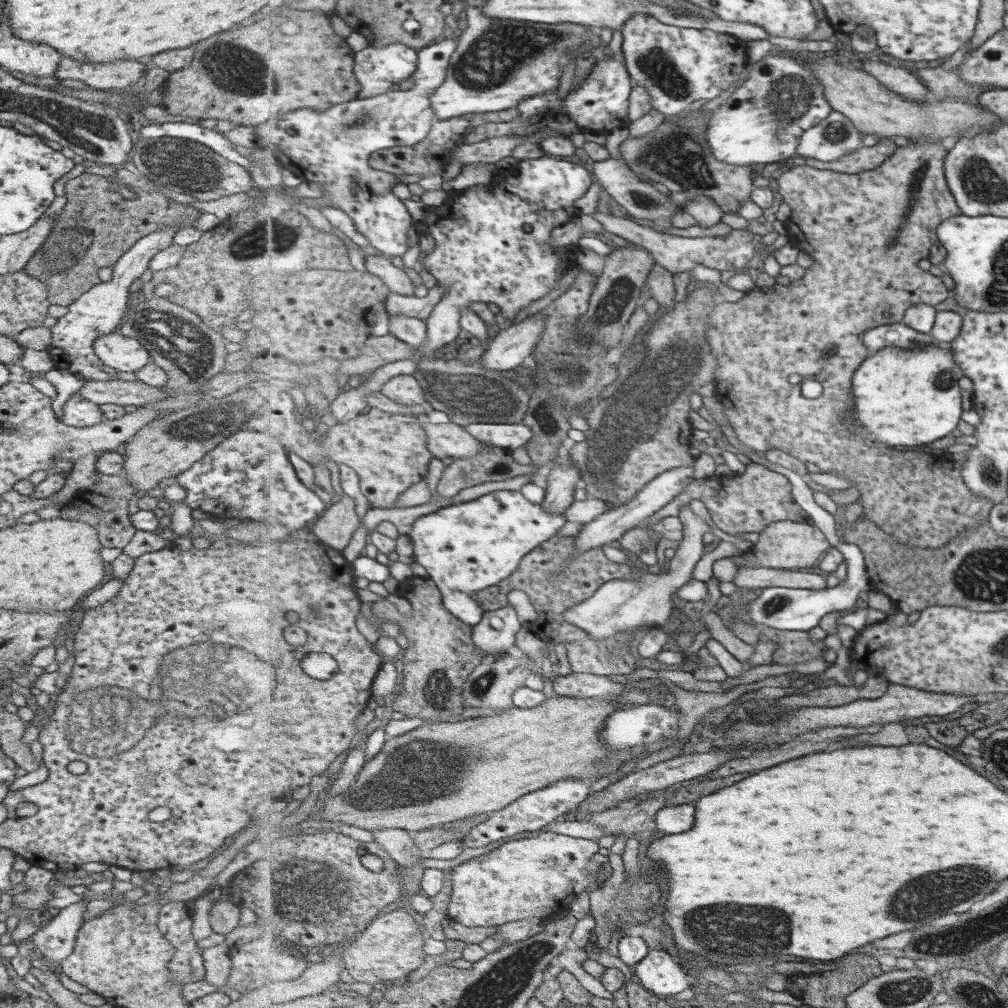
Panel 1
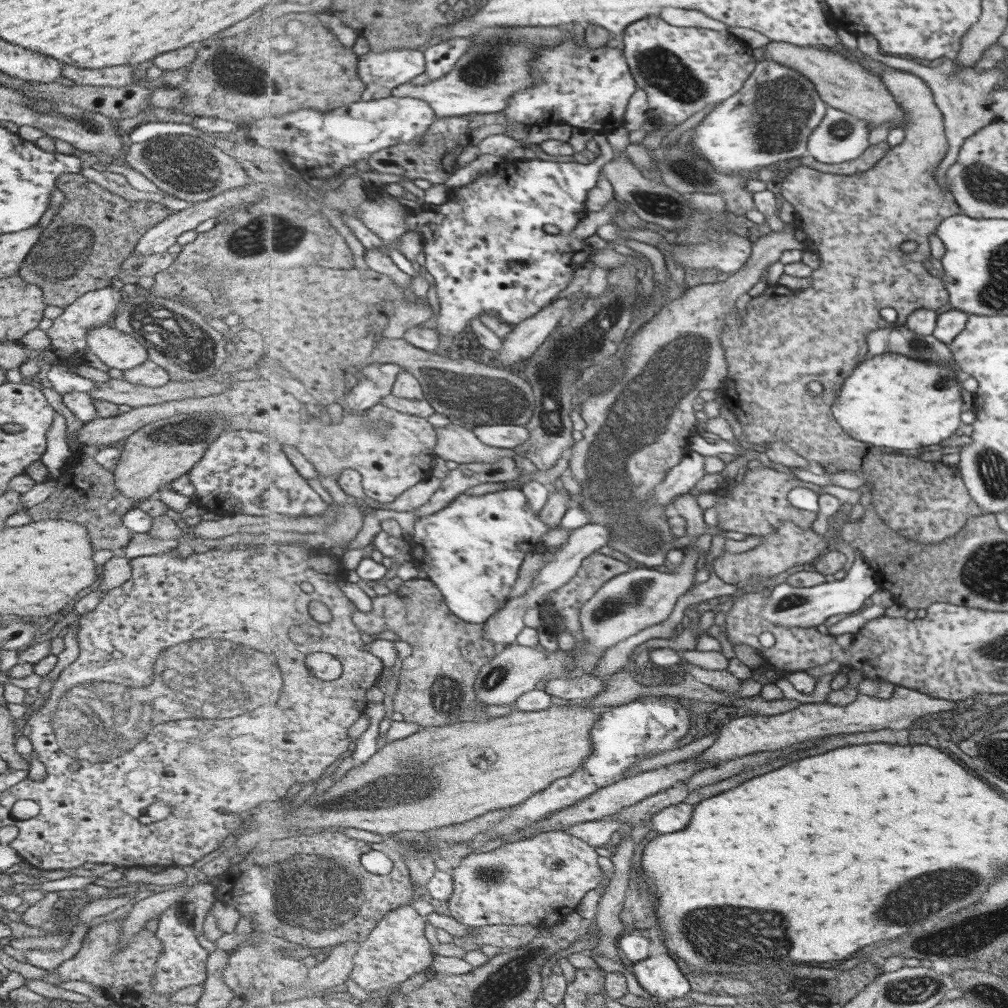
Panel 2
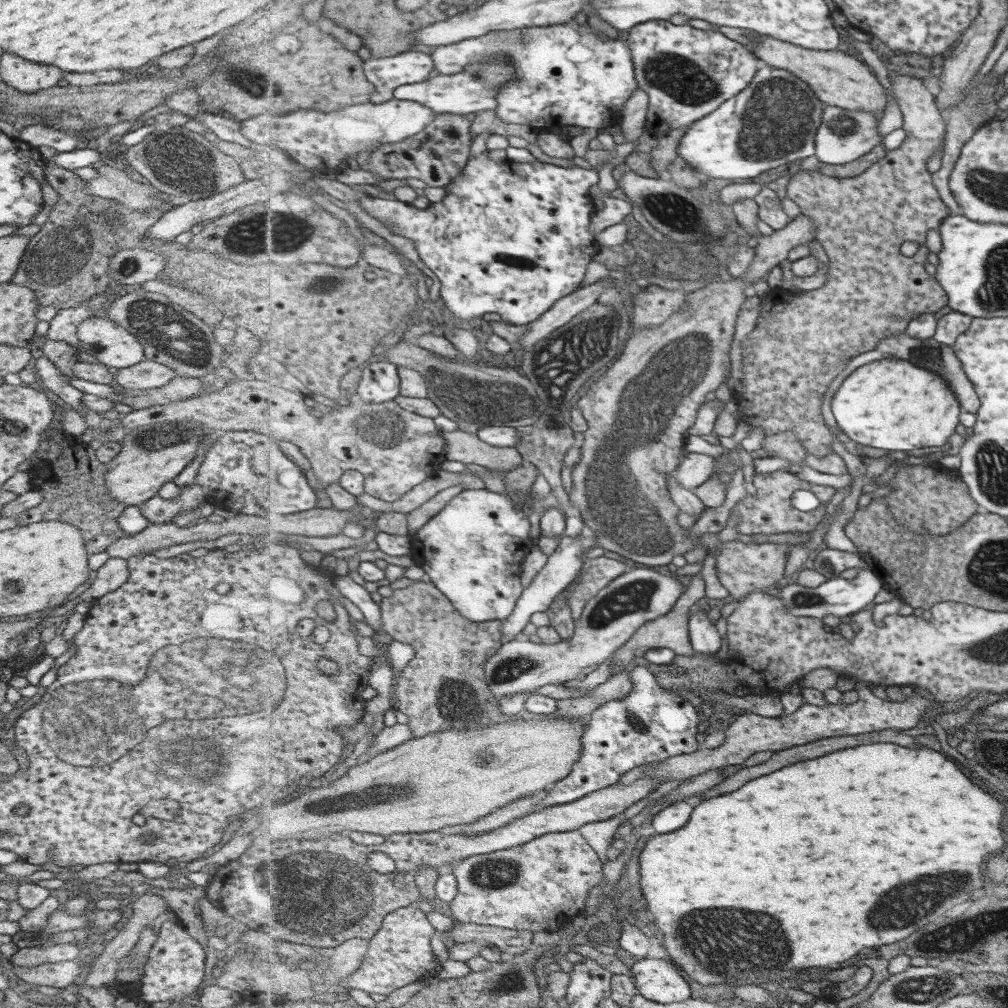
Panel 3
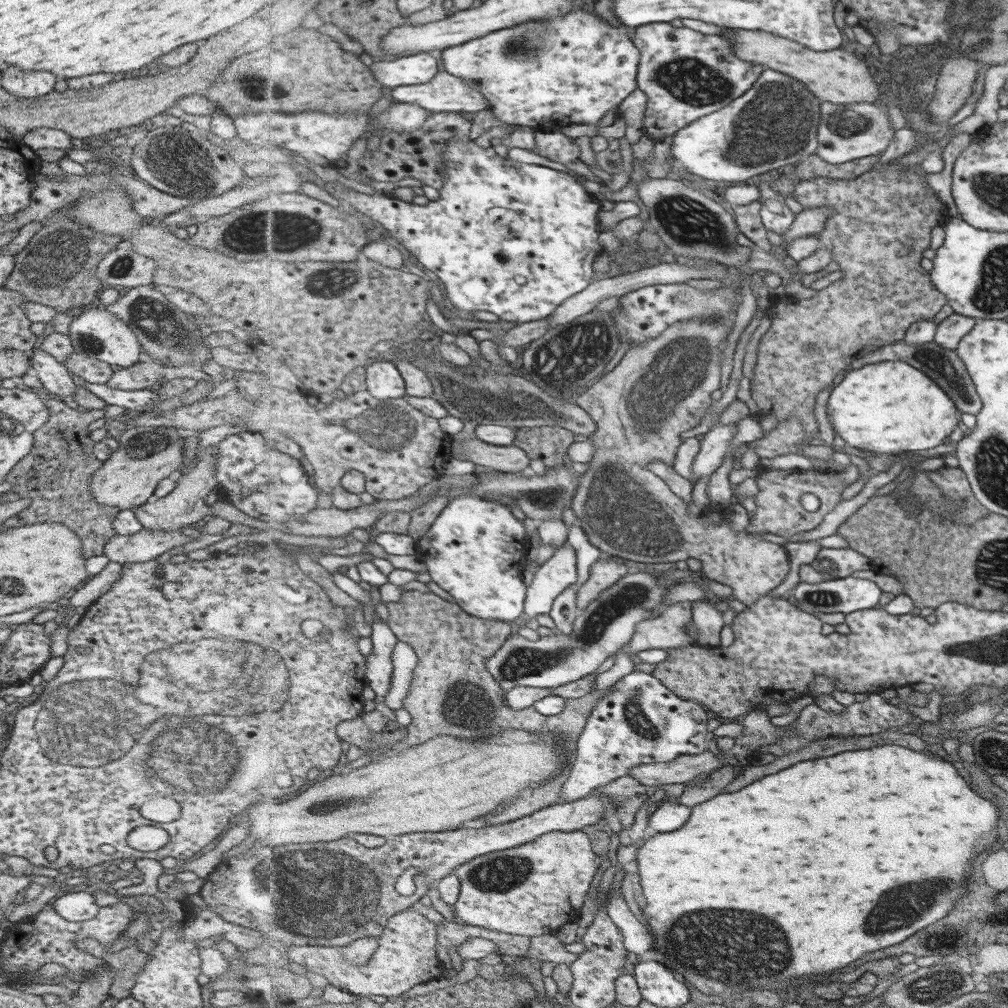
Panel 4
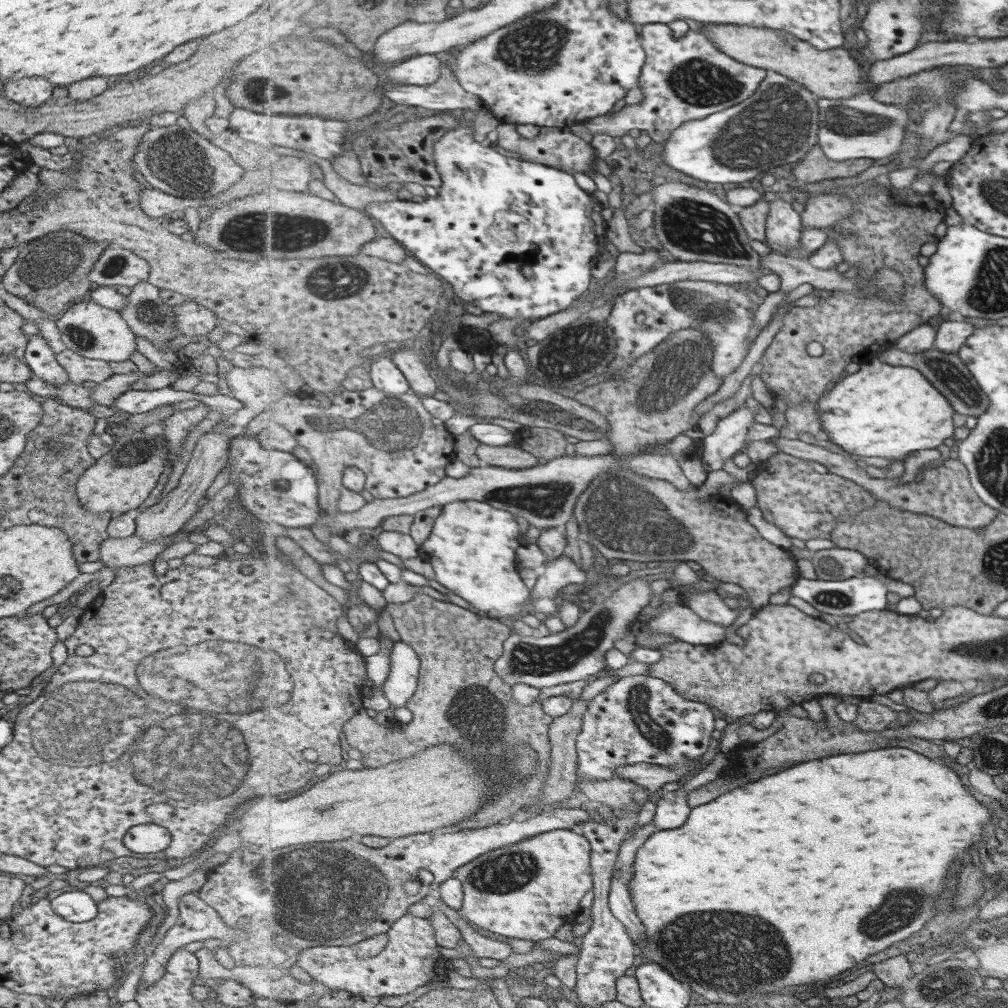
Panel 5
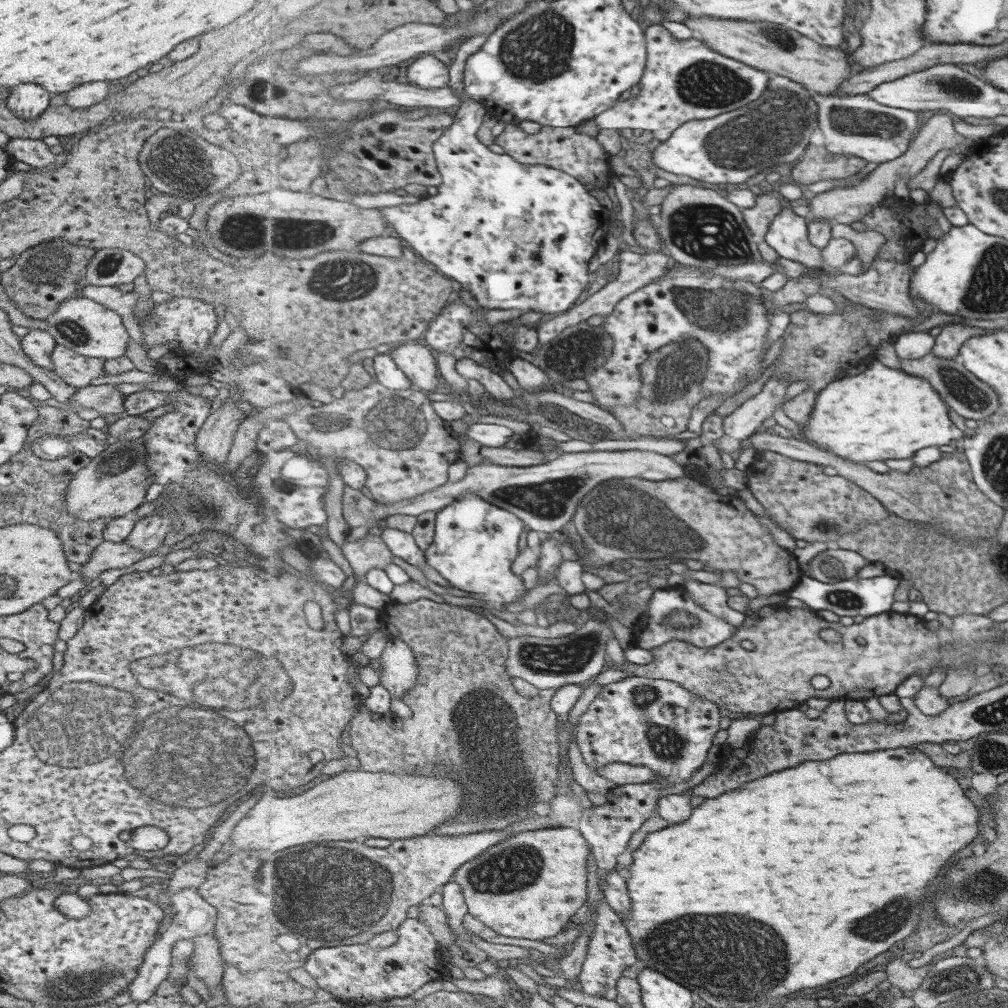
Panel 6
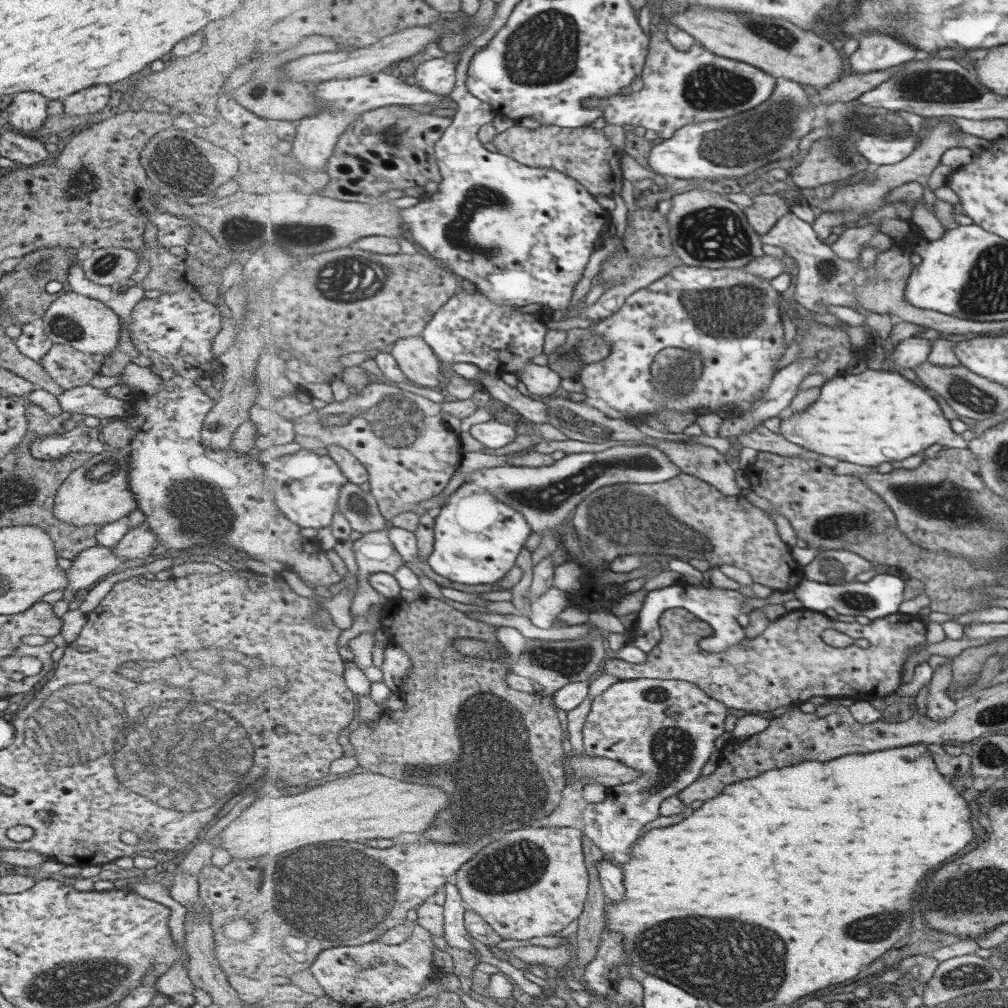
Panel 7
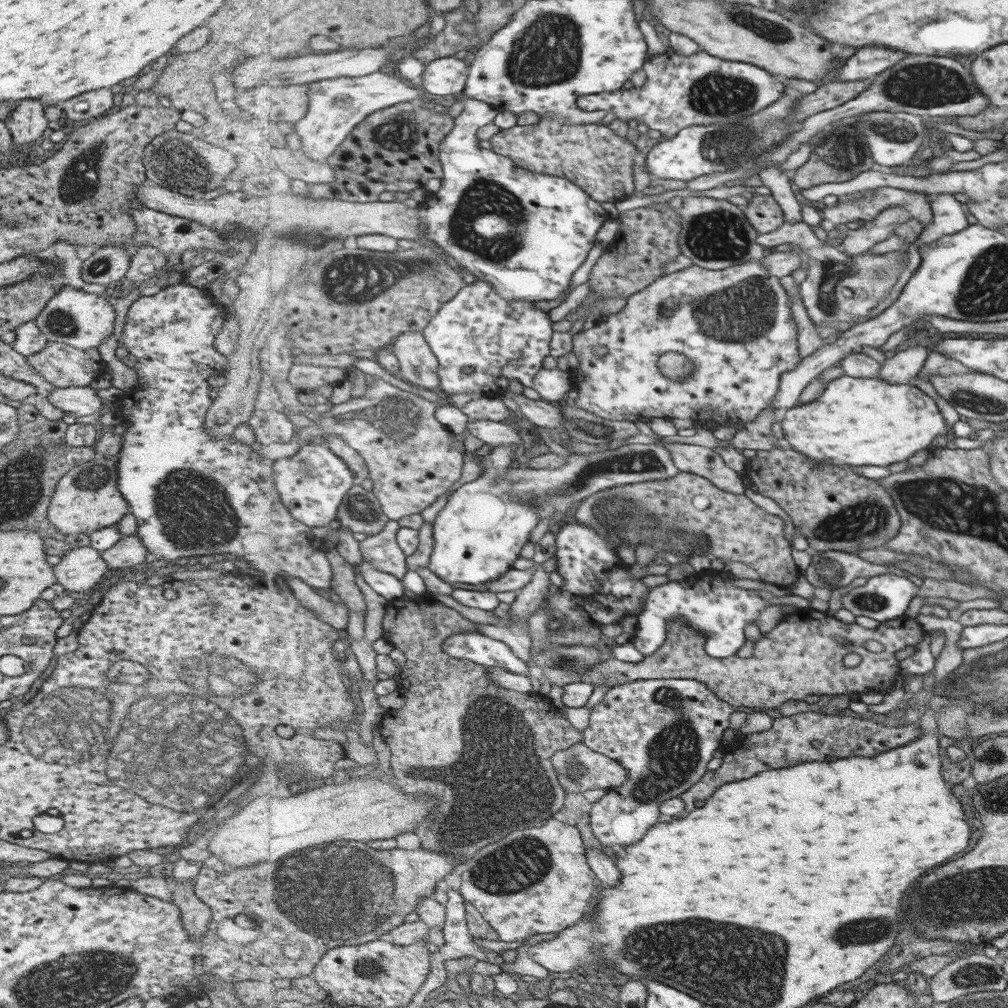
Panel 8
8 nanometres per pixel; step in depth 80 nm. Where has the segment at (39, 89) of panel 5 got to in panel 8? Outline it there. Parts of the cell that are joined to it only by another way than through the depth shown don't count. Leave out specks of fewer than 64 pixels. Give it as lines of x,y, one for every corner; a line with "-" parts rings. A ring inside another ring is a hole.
24,99
5,121
16,145
30,145
41,141
52,125
45,118
45,105
38,99

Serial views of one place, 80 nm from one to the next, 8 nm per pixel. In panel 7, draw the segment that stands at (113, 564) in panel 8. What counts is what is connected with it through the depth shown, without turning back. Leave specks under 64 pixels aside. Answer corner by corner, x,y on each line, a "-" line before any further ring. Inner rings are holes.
145,522
136,528
131,528
120,542
113,547
113,553
128,560
128,564
142,563
152,550
160,544
155,532

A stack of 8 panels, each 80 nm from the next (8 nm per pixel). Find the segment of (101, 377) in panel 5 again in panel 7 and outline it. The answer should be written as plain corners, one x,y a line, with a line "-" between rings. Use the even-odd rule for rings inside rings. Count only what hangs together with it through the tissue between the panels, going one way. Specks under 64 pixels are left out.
52,343
39,363
66,390
88,385
96,374
101,374
105,360
100,353
83,353
67,344

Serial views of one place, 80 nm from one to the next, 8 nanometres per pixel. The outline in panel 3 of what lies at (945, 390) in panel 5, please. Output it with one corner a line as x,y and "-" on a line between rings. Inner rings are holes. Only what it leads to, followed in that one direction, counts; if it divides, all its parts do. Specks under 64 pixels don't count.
902,332
900,334
895,334
894,336
883,338
876,349
857,356
854,359
853,364
850,365
850,370
856,372
856,370
867,364
884,360
885,358
904,358
913,362
916,366
921,366
922,368
937,374
940,378
944,378
944,381
948,383
948,387
950,387
955,394
960,408
963,408
966,412
971,412
972,414
978,412
981,405
980,399
976,394
974,386
970,383
967,374
964,372
960,359
956,356
956,353
951,346
946,346
945,344
934,340
934,337
929,338
928,340
922,340
921,338
910,336
907,332

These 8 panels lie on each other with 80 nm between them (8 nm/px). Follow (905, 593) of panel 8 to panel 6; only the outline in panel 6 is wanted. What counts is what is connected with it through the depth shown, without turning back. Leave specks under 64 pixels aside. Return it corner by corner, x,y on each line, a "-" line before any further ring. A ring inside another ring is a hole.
894,573
878,576
876,578
851,579
834,584
824,583
816,578
804,575
799,586
788,593
792,598
800,599
814,611
829,610
839,617
863,616
865,618
892,612
896,604
896,592
900,588
900,581

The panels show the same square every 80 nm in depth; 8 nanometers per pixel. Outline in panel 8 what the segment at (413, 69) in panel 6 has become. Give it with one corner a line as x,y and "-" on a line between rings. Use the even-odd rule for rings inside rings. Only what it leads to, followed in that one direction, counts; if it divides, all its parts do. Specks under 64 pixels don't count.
439,58
427,65
422,88
430,97
459,96
468,87
471,65
460,58

